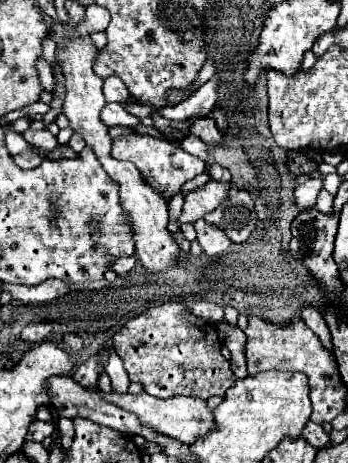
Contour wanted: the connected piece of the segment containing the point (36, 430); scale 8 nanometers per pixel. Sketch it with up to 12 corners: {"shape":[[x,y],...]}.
{"shape":[[35,420],[27,440],[41,442],[53,434],[53,422]]}

